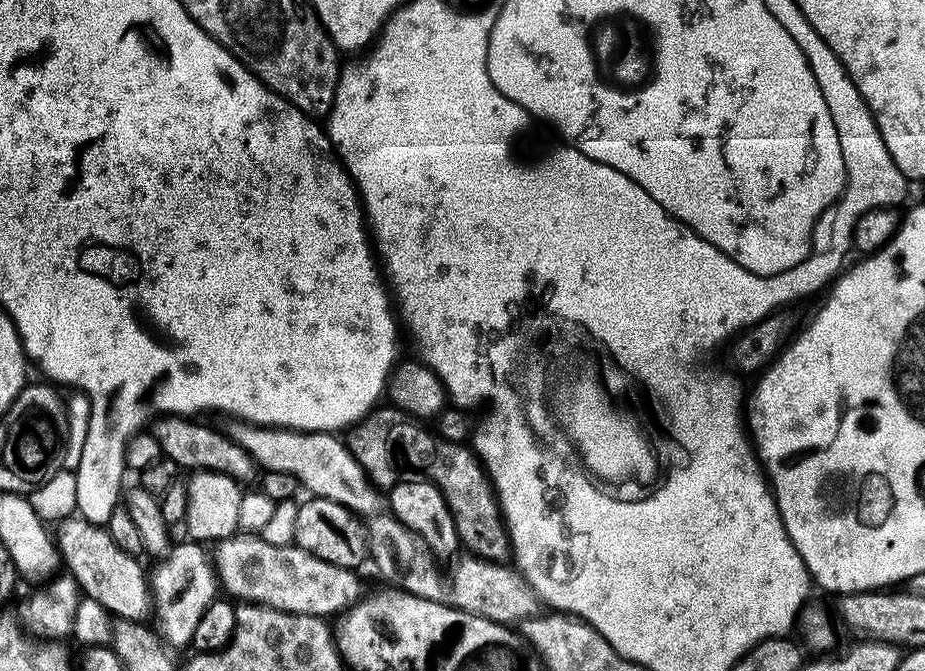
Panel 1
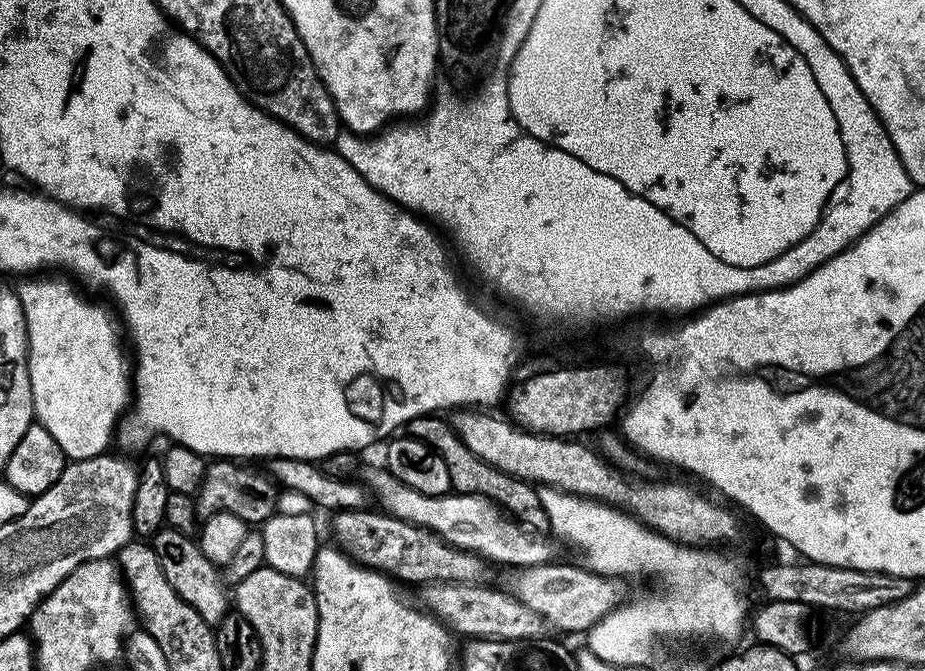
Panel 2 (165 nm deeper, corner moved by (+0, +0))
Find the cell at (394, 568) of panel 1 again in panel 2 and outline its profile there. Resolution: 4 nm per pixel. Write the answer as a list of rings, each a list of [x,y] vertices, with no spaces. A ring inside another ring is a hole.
[[[553,562],[551,564],[539,564],[536,567],[521,569],[517,573],[516,592],[514,591],[518,601],[526,605],[527,608],[532,609],[534,613],[540,615],[543,621],[546,621],[549,625],[552,623],[560,630],[581,632],[582,634],[589,631],[606,613],[612,612],[614,608],[623,605],[629,599],[629,581],[623,577],[602,577],[581,565],[578,565],[578,567],[558,564]]]

